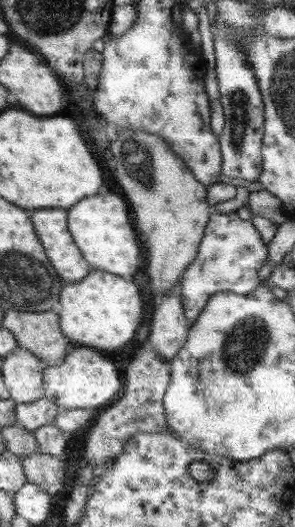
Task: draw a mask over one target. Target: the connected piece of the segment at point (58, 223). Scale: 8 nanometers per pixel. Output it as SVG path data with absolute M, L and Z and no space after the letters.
M66 209L34 210L30 214L48 261L65 281L78 282L92 271L92 266L82 257L68 229Z

